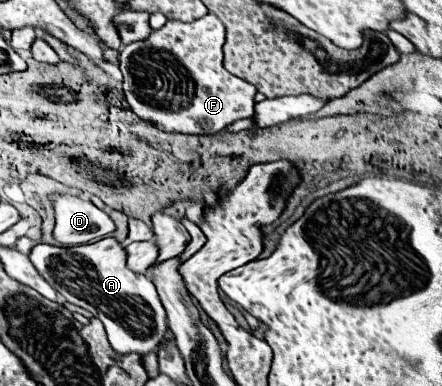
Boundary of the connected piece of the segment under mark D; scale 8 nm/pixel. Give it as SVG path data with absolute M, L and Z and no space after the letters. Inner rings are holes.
M50 194L54 208L54 238L62 246L92 244L116 230L112 218L86 198L70 194Z

